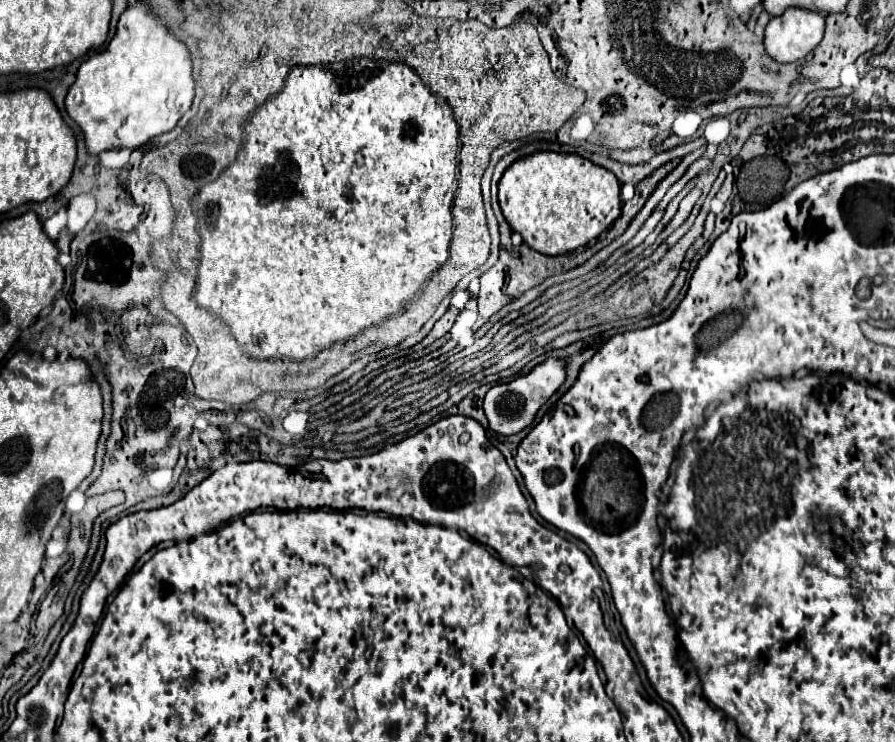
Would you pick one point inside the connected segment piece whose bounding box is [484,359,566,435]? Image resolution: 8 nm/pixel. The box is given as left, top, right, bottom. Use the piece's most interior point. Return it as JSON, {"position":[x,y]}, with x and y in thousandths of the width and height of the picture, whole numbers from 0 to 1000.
{"position":[570,549]}

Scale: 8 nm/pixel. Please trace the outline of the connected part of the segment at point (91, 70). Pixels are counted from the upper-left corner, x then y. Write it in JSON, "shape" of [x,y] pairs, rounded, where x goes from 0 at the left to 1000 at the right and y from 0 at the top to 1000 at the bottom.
{"shape":[[[159,1],[145,7],[130,36],[130,47],[121,58],[118,69],[105,71],[94,82],[85,98],[85,109],[74,128],[74,150],[94,179],[96,204],[109,209],[123,201],[154,201],[170,185],[188,179],[197,171],[199,160],[212,147],[217,133],[215,82],[208,61],[192,50],[185,36],[165,18]]]}

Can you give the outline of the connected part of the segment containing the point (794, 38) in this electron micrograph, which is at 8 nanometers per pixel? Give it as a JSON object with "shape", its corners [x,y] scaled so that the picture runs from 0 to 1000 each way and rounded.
{"shape":[[[883,9],[872,23],[863,23],[856,34],[854,63],[869,85],[887,85],[909,69],[918,47],[921,23],[916,18]]]}

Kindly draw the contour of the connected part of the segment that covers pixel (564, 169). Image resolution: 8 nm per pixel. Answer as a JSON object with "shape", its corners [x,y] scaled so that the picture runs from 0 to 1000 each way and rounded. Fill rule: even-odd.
{"shape":[[[603,204],[572,220],[556,247],[556,268],[563,295],[568,298],[572,311],[581,314],[588,330],[608,344],[630,344],[635,338],[653,333],[657,325],[666,322],[673,311],[677,311],[691,295],[695,282],[693,247],[686,233],[646,209],[619,204]]]}

